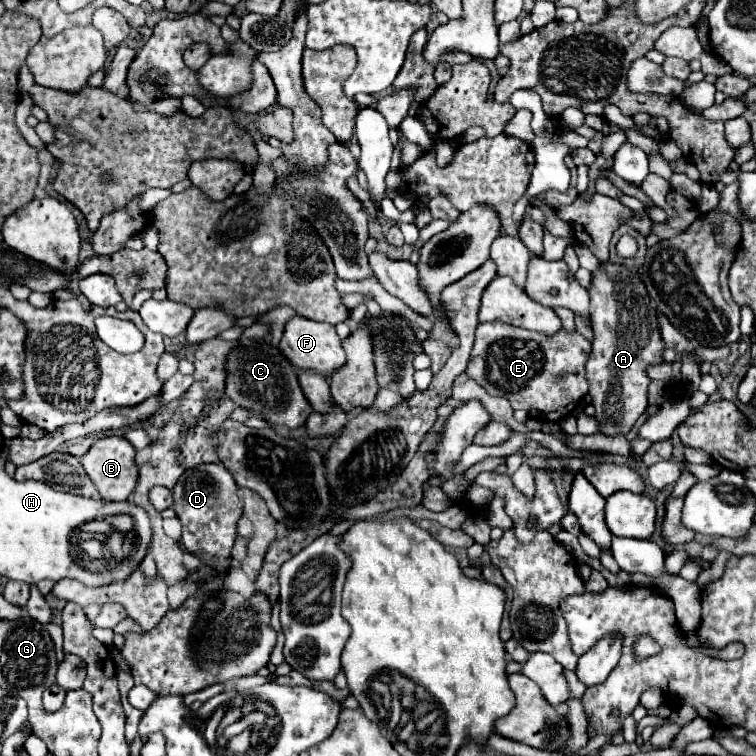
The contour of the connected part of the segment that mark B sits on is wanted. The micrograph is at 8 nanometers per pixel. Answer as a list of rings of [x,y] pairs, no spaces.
[[[120,436],[98,438],[90,446],[90,450],[80,458],[80,464],[86,470],[86,474],[90,474],[90,480],[94,482],[94,486],[98,488],[104,500],[122,502],[134,492],[134,486],[138,480],[138,466],[134,462],[134,446],[130,446],[126,438],[120,438]]]

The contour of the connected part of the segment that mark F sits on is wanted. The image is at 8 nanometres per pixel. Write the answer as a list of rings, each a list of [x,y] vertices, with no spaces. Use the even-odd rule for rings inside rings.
[[[294,316],[284,330],[280,350],[286,354],[286,358],[302,370],[314,370],[324,378],[330,378],[336,370],[340,370],[346,364],[346,352],[342,348],[342,340],[336,334],[334,326],[322,324],[322,322],[312,322],[312,320],[302,320],[300,316]]]

